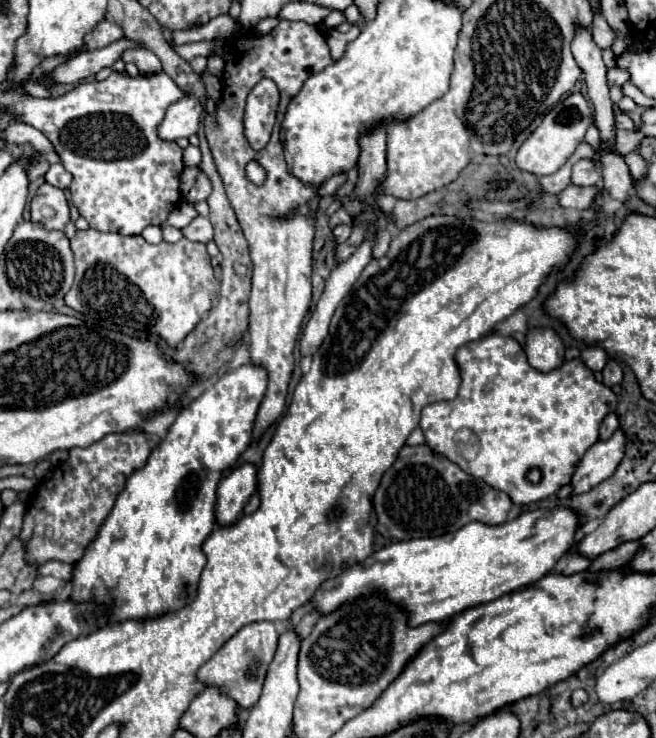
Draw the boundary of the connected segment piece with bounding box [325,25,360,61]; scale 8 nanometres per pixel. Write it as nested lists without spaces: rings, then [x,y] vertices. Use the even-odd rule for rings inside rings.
[[[352,25],[350,30],[346,33],[333,30],[325,35],[331,56],[335,61],[344,55],[348,43],[356,39],[359,33],[359,28],[356,25]]]

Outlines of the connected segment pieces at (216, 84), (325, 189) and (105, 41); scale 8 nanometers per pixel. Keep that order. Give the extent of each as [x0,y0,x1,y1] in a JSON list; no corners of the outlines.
[[203,73,223,101],[319,173,347,197],[85,21,123,51]]

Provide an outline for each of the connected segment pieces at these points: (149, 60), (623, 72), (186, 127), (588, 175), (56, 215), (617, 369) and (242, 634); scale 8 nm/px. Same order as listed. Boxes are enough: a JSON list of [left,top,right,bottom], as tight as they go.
[[123,49,161,75],[607,67,627,85],[157,95,201,141],[571,159,601,187],[31,183,69,231],[603,359,621,387],[197,621,277,709]]

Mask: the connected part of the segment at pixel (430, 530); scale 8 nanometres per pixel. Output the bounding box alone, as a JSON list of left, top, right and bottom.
[373,445,513,541]

